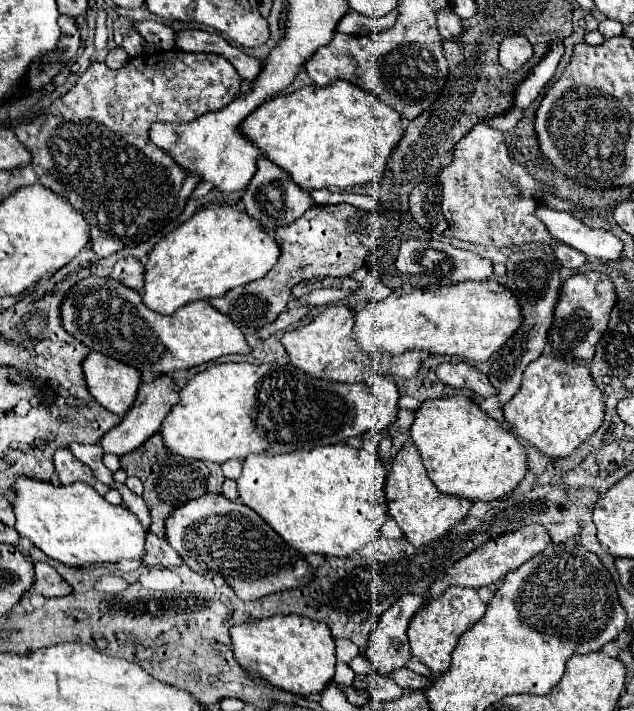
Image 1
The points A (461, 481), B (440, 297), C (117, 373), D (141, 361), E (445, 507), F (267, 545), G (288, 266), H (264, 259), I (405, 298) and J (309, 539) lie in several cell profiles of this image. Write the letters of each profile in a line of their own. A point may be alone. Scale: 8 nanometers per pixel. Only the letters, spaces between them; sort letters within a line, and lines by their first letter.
A
B I
C
D
E
F
G
H
J

